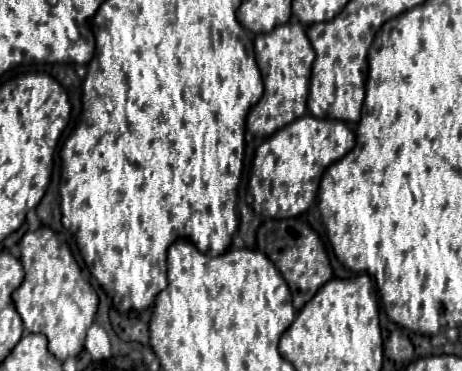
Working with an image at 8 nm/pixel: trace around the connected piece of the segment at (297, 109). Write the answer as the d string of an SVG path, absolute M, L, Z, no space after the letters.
M287 22L269 34L257 34L255 58L263 76L265 92L257 106L253 106L247 114L247 130L259 138L267 138L271 132L283 128L283 124L291 124L295 116L303 116L307 112L309 76L315 52L309 44L305 28L299 22Z

